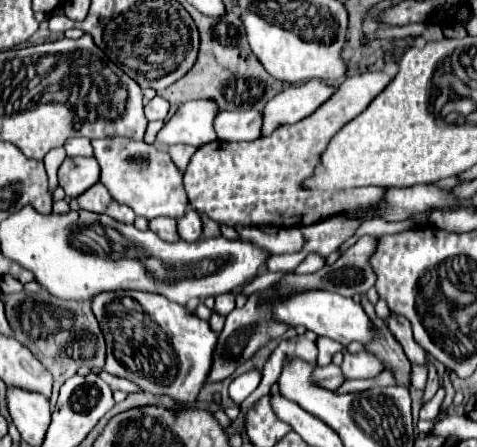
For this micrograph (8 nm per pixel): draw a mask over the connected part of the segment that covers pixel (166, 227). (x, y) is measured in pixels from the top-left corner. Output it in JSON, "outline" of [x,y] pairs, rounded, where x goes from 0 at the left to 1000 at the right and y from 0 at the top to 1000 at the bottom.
{"outline":[[[331,485],[310,494],[310,512],[319,512],[335,535],[344,539],[373,539],[373,521],[369,521],[369,494],[356,485]]]}

